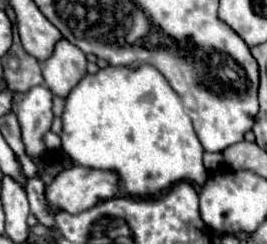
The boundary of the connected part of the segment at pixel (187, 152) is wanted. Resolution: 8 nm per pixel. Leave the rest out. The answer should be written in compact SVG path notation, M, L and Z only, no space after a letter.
M139 65L137 69L103 67L95 75L87 73L65 99L61 143L63 151L75 163L117 173L119 191L129 197L157 197L175 183L189 181L203 185L207 177L207 169L203 165L203 145L193 131L191 117L185 113L181 97L153 65Z

